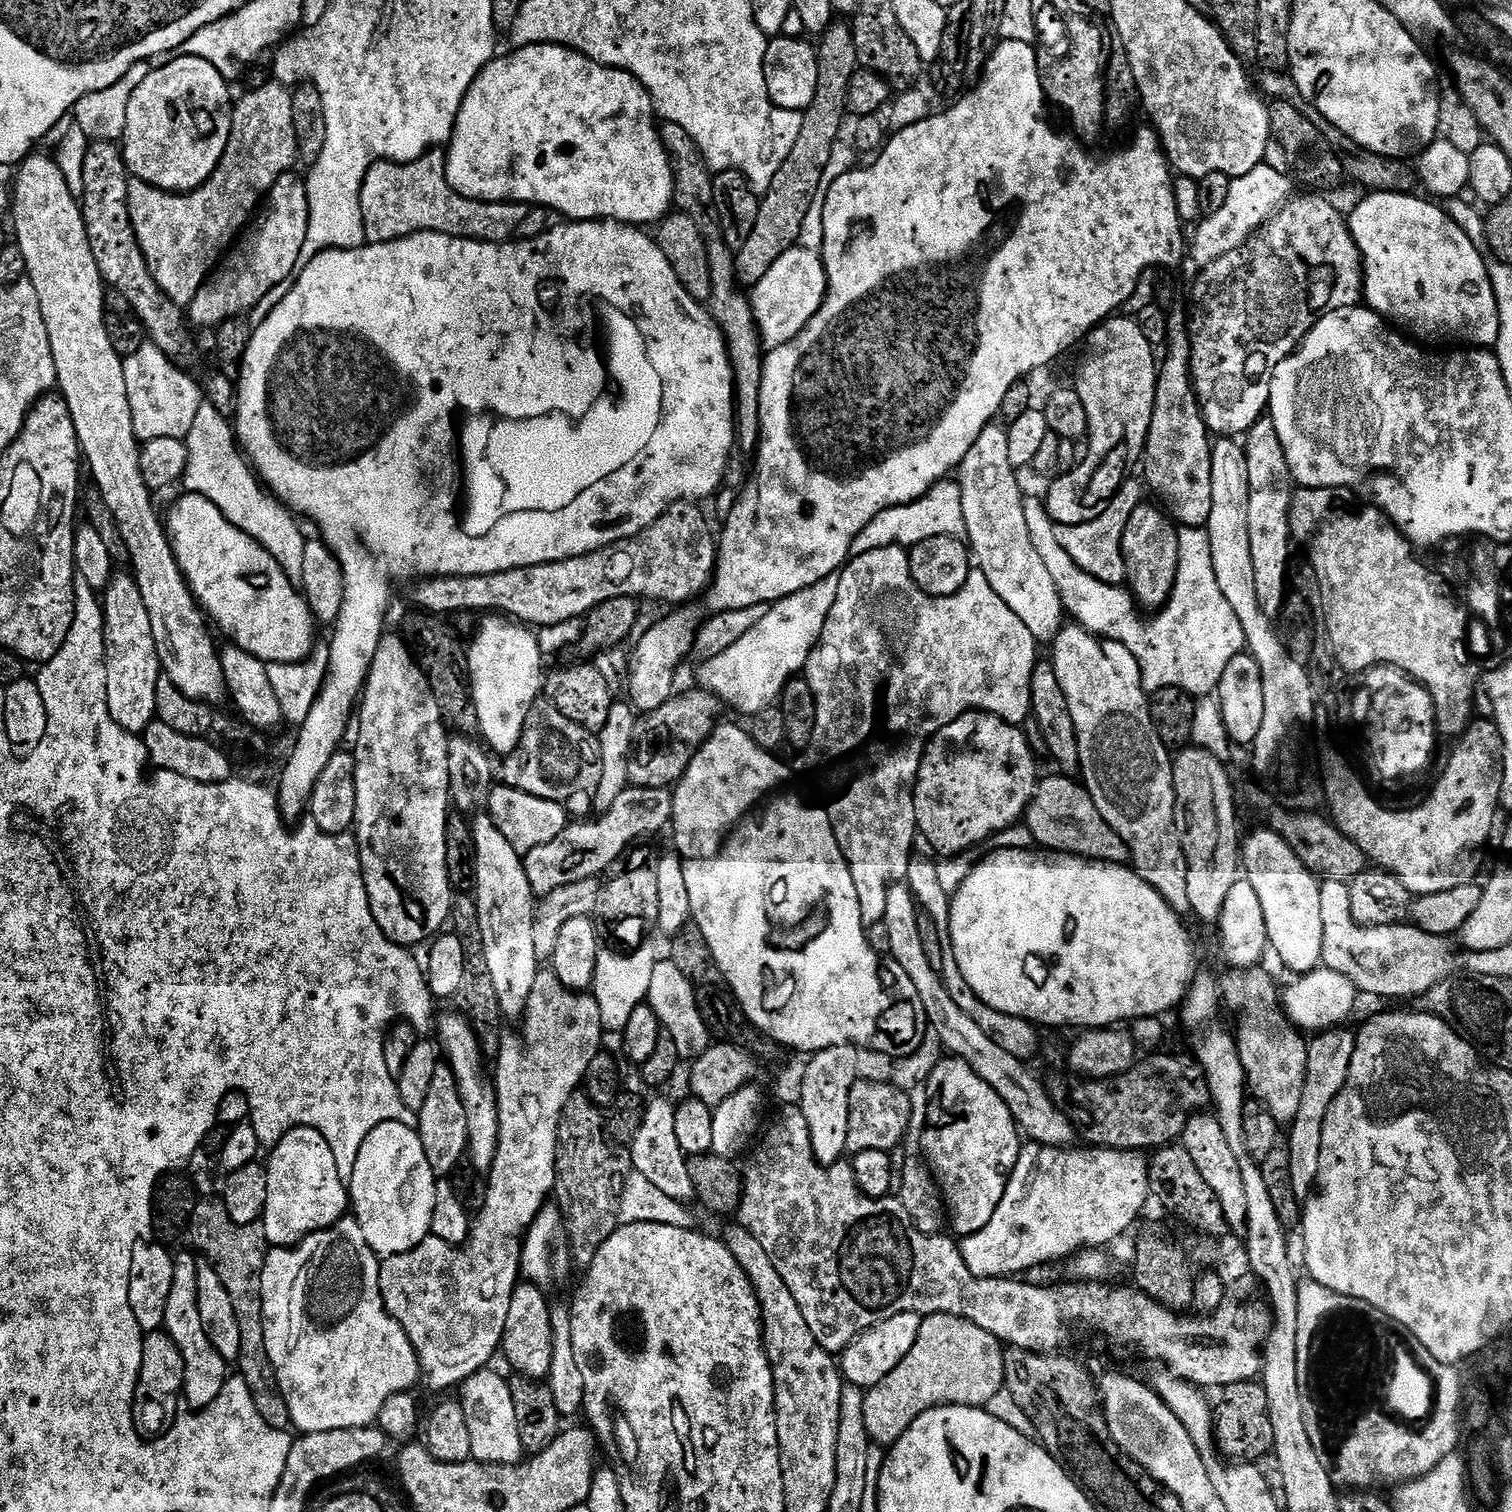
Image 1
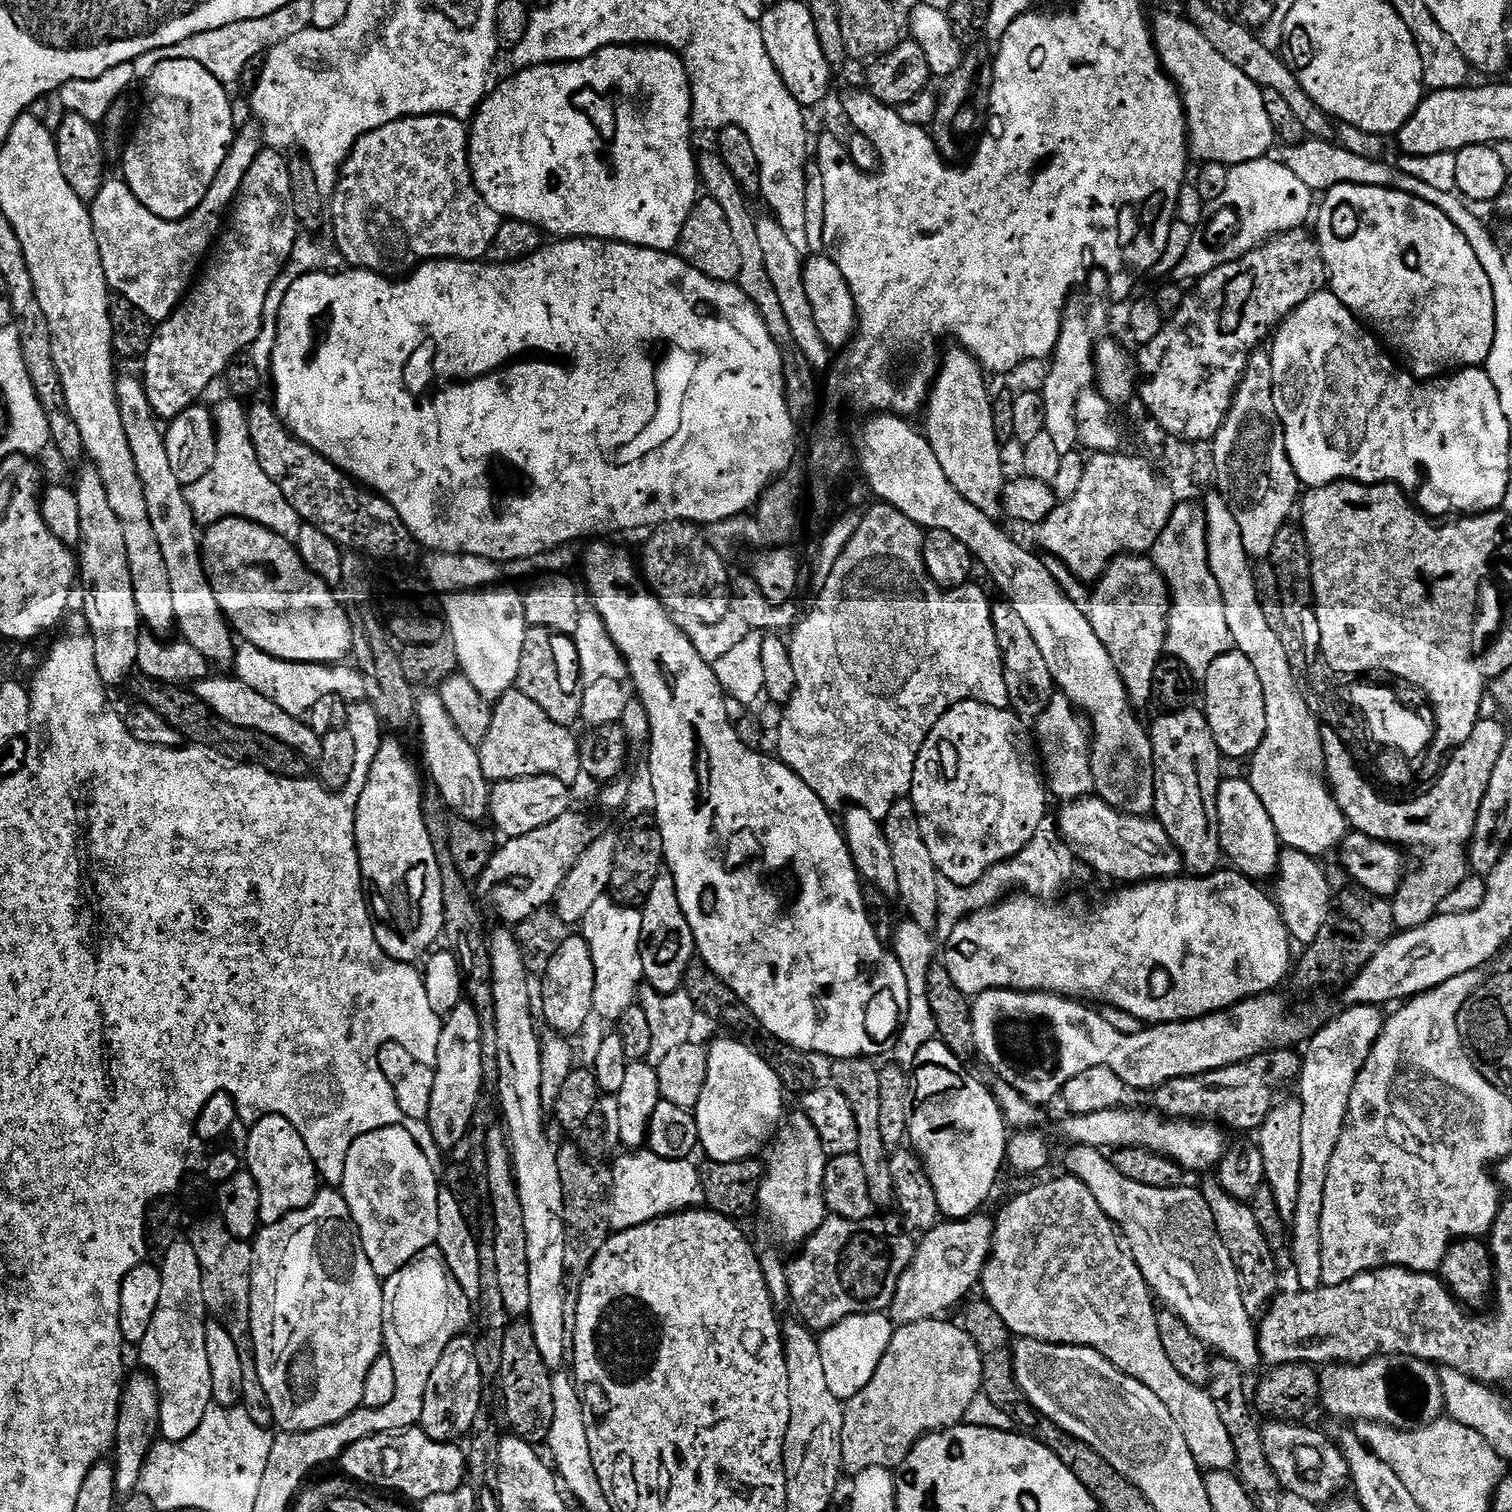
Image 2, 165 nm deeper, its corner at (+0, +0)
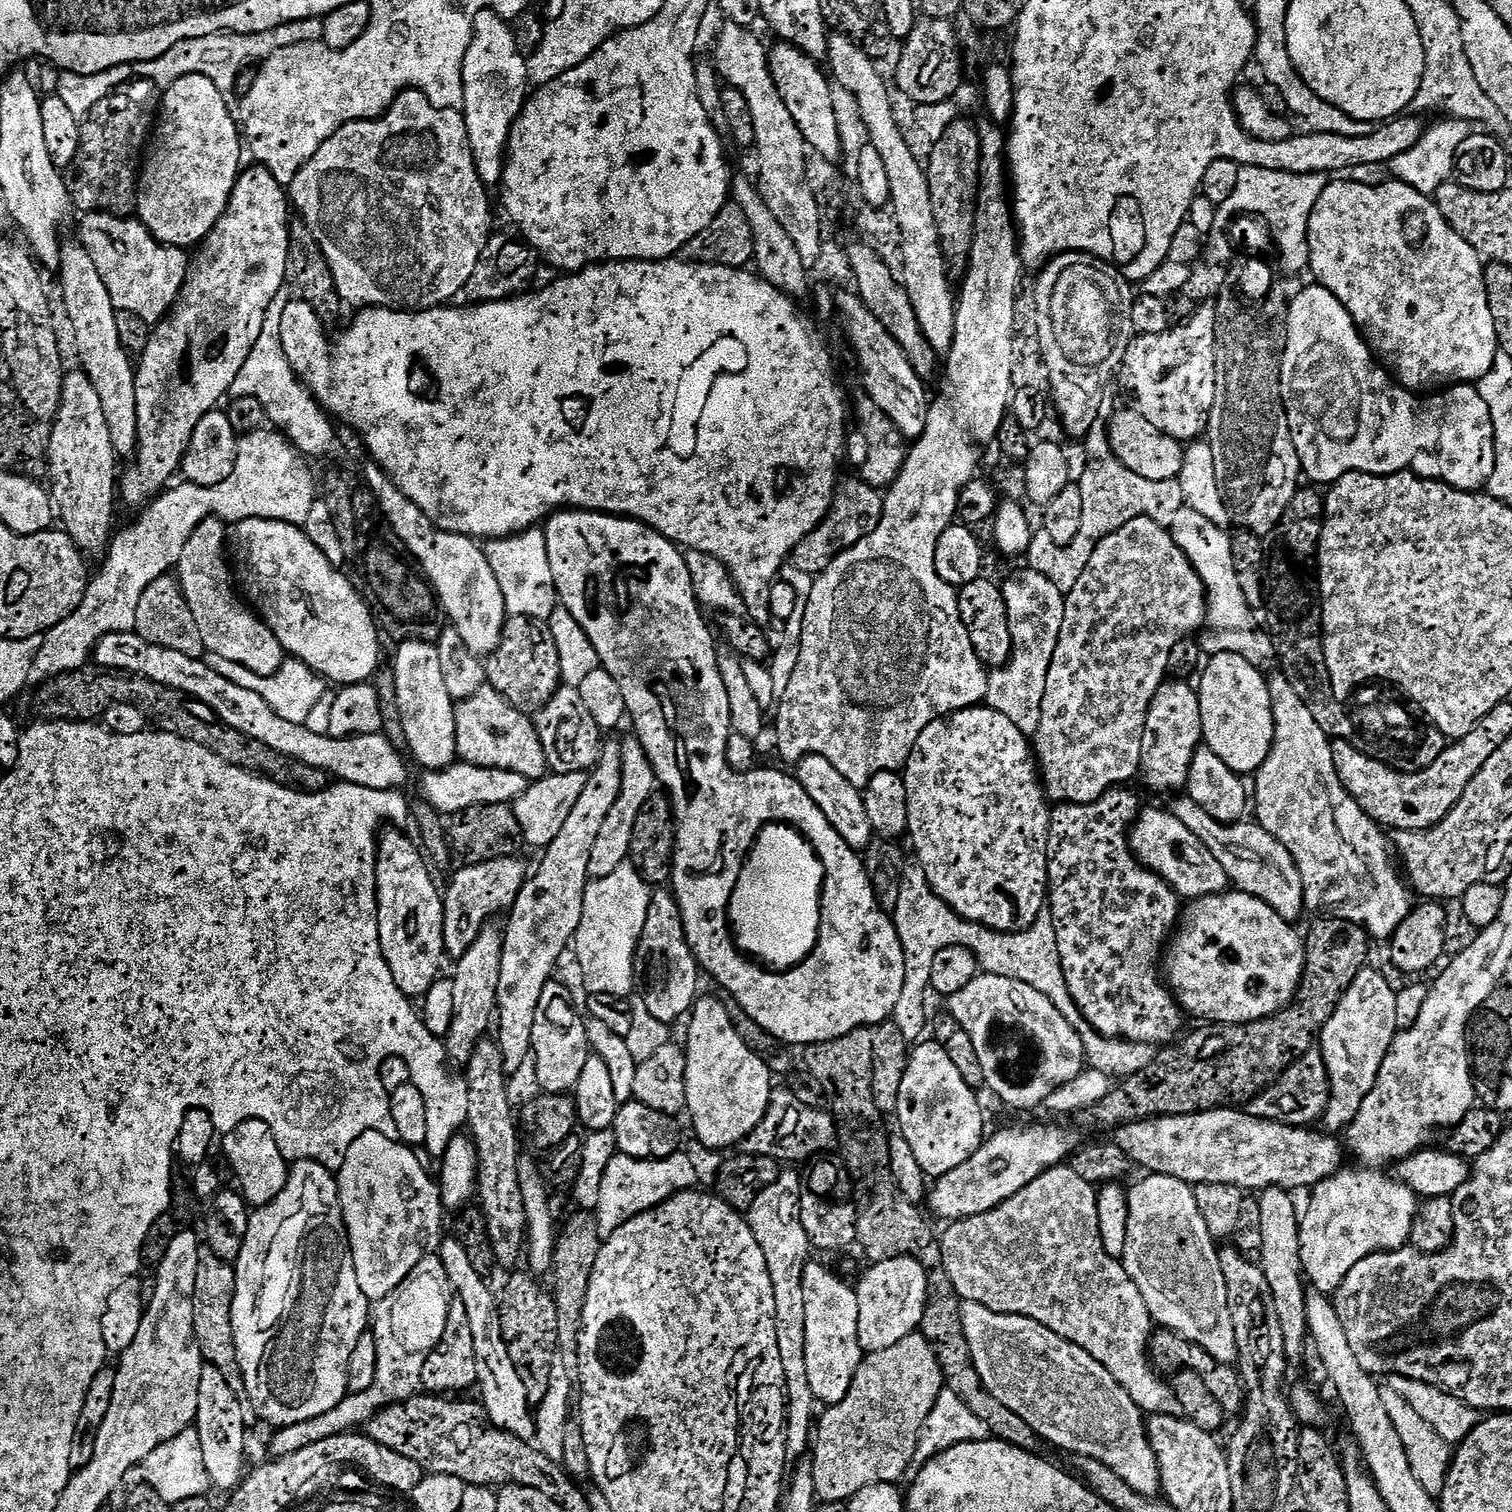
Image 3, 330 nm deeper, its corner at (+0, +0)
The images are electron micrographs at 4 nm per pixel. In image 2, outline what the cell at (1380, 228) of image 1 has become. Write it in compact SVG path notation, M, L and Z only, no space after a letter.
M1357 184L1334 186L1323 193L1321 200L1314 235L1320 241L1330 290L1357 320L1370 326L1403 361L1407 371L1426 381L1453 370L1487 365L1490 346L1494 346L1494 290L1482 262L1478 262L1478 254L1442 210L1410 194Z

